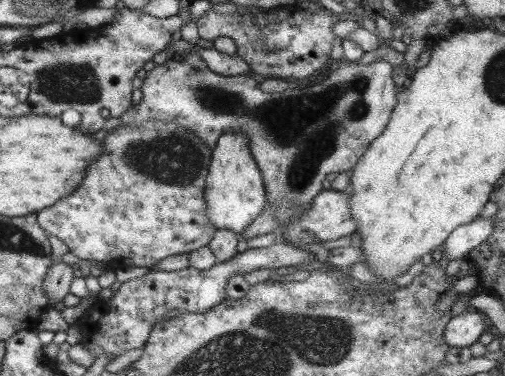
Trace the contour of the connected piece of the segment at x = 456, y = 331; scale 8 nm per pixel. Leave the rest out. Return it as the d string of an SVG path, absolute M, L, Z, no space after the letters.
M469 308L450 319L445 339L450 347L470 347L485 333L485 319L479 313L469 313Z

